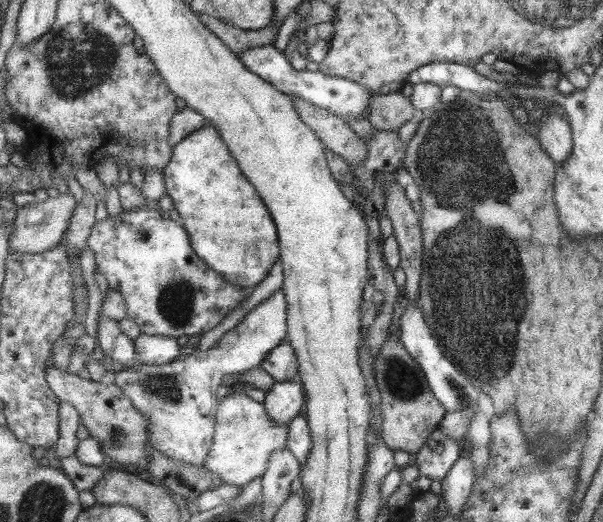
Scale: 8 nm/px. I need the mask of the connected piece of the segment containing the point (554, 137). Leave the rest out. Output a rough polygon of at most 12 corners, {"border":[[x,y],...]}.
{"border":[[543,113],[536,138],[557,164],[572,153],[572,130]]}

